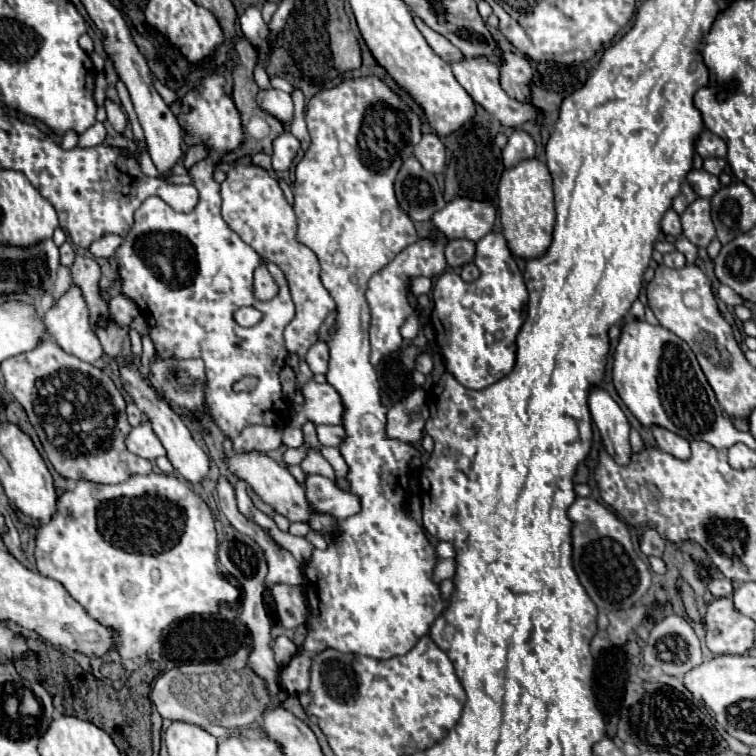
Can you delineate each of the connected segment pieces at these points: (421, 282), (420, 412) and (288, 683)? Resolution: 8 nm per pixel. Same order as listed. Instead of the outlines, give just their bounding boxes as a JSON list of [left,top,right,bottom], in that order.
[[410,277,432,295],[386,387,428,443],[278,653,312,693]]

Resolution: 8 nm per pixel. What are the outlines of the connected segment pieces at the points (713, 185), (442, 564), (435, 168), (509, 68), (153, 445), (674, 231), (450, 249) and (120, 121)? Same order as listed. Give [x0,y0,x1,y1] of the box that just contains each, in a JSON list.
[[688,169,720,199],[434,557,456,581],[414,133,446,173],[500,51,534,101],[126,421,166,461],[662,209,682,237],[446,239,476,267],[106,101,128,135]]

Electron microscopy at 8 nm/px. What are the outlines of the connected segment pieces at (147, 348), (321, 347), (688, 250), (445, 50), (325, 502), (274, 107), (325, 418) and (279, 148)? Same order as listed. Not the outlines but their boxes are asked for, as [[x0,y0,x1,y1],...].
[[142,335,156,379],[306,343,328,373],[675,237,698,263],[414,15,462,61],[304,475,360,519],[258,89,294,123],[290,381,342,427],[272,131,300,171]]

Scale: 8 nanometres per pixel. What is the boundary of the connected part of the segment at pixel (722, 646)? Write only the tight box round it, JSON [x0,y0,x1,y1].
[702,597,754,655]

